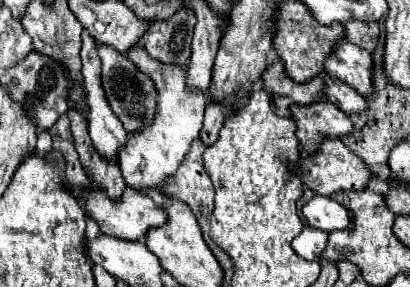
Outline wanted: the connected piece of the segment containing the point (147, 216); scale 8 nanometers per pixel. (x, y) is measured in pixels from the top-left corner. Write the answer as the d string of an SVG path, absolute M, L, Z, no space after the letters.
M130 188L124 190L124 198L120 198L120 202L112 202L102 190L84 192L84 200L86 200L84 208L86 208L88 216L98 222L100 232L120 238L120 240L130 240L130 242L144 240L150 228L164 226L164 222L168 222L168 214L162 206L158 206L152 198L148 198L136 190L130 190Z

